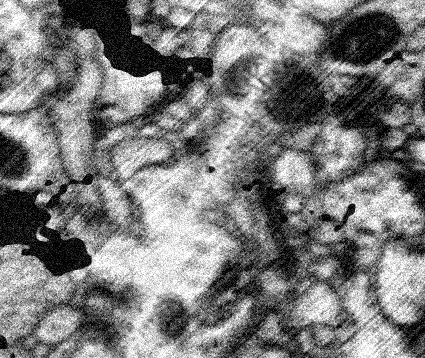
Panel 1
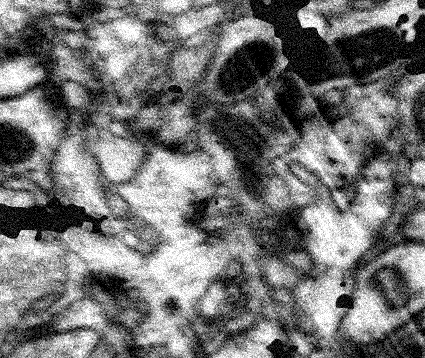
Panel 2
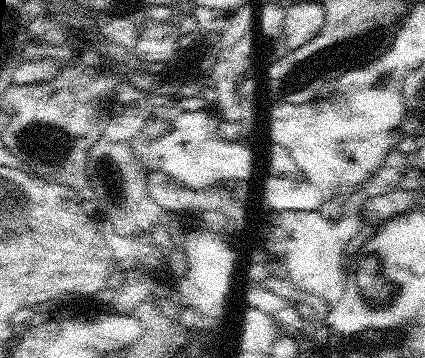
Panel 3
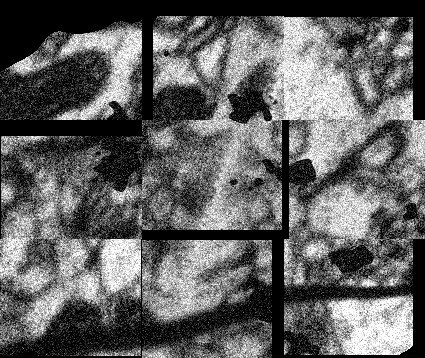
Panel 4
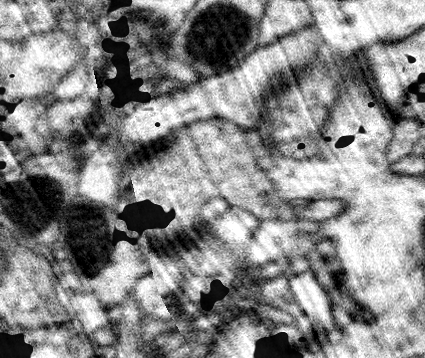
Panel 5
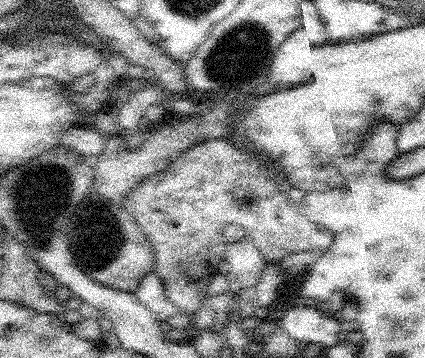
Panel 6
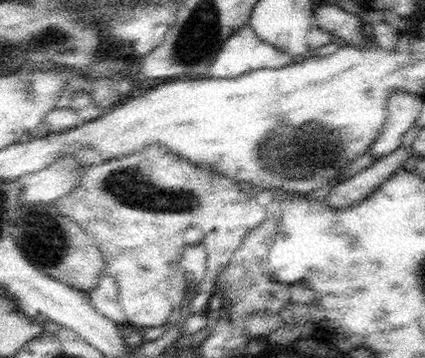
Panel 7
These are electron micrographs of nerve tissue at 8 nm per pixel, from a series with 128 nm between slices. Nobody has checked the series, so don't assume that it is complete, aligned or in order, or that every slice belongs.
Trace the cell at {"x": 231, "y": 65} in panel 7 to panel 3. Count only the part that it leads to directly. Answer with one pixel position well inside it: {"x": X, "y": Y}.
{"x": 305, "y": 22}

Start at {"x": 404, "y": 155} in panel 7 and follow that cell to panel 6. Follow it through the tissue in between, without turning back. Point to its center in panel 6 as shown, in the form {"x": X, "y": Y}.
{"x": 408, "y": 166}

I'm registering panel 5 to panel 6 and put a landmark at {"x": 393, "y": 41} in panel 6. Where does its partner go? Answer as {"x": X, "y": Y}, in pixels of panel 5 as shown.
{"x": 382, "y": 43}

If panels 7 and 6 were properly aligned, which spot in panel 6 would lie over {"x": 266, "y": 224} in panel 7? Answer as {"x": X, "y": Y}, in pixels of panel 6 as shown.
{"x": 311, "y": 240}

